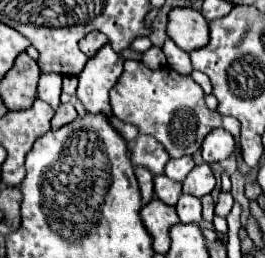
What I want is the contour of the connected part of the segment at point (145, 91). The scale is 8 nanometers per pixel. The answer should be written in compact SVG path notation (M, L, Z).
M125 60L125 72L117 86L111 90L111 108L121 122L131 122L141 134L155 136L171 158L191 156L201 148L205 134L213 128L225 128L237 140L237 164L243 174L249 172L239 150L239 122L235 118L223 116L217 110L209 110L205 104L205 92L191 76L181 76L171 68L149 70L143 62Z

